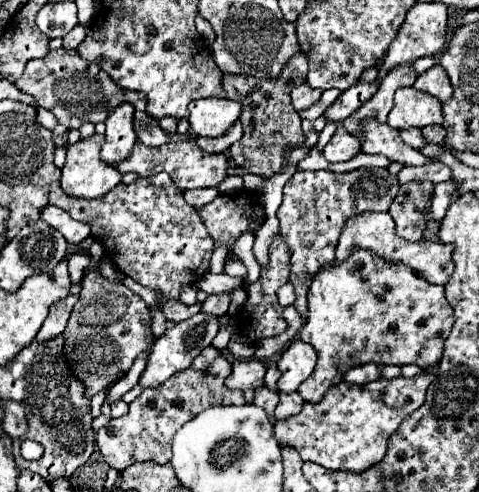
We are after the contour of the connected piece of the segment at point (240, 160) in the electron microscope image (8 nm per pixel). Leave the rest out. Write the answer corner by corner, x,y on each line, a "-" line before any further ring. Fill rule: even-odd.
302,51
296,53
286,63
278,79
266,81
266,79
254,79
254,77
226,77
224,75
228,97
242,103
240,119
244,125
244,135
240,141
236,141
230,147
232,161
238,167
268,179
280,171
286,151
300,147
306,141
306,135
302,131
302,119
290,101
290,91
294,89
294,85
306,83
306,75
308,75
308,61

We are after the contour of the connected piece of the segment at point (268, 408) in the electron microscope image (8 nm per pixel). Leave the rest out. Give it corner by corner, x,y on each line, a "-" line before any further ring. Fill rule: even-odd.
266,387
256,389
256,399
254,399
254,405
262,407
262,409
266,411
268,419
270,419
272,423
276,421
276,419
274,419
274,409
276,409
276,405
278,405
278,393
274,393
274,391
266,389

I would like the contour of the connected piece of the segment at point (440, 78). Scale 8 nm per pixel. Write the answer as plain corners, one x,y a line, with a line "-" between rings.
434,65
432,69
418,75
418,79
414,83
414,89
430,93
436,99
440,99
442,103
446,103
446,97
452,95
452,85
450,85
450,79
448,79
446,71
442,69
442,65

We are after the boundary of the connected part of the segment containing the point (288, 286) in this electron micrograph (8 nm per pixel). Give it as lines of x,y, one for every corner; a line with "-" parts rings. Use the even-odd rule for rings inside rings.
284,283
280,289
278,289
278,301
282,307
288,307
294,303
294,287
292,283

